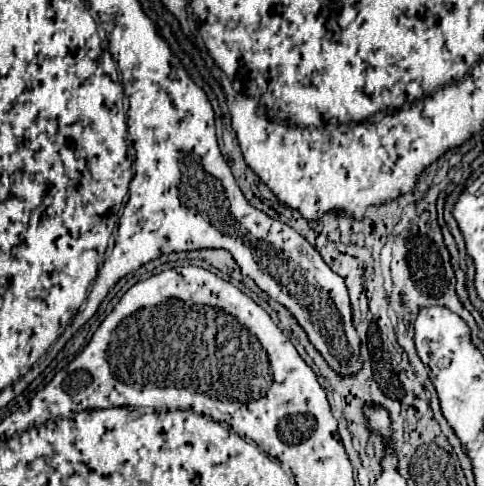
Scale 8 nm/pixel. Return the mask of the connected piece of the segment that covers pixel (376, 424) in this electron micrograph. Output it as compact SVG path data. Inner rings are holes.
M368 407L366 417L368 417L368 425L372 431L378 431L386 439L390 439L390 417L384 407Z

